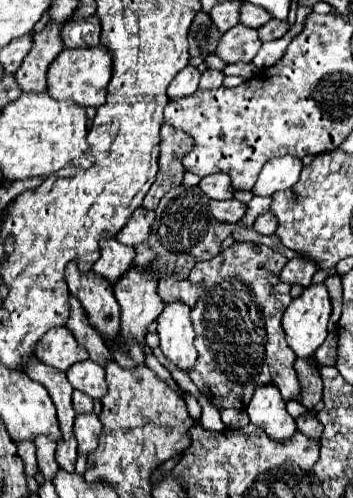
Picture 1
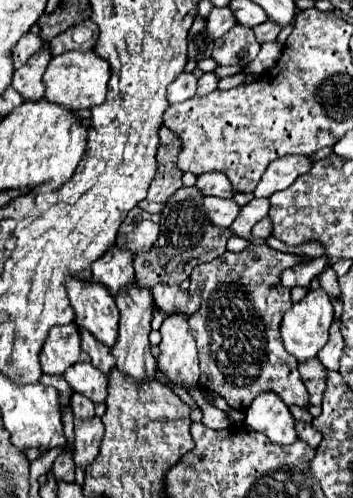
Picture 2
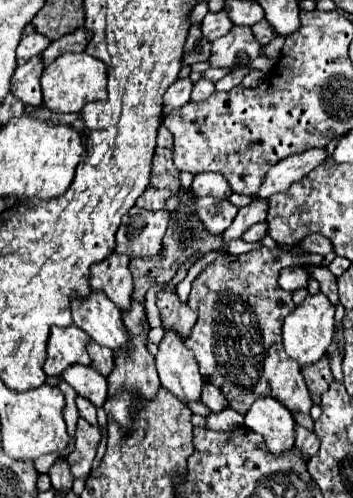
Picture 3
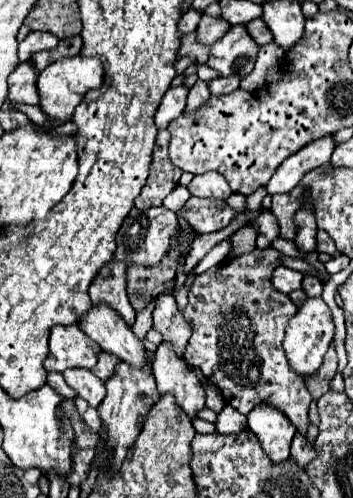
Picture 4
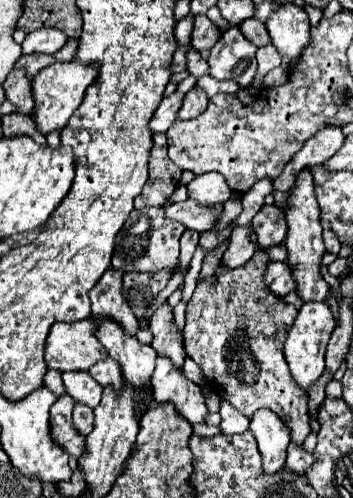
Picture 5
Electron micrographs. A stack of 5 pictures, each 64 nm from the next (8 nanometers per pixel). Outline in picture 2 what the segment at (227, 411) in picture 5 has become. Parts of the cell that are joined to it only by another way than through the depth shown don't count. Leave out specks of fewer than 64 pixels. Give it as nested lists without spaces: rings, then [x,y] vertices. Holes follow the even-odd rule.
[[[200,390],[190,392],[190,396],[198,402],[202,414],[204,414],[204,418],[202,418],[202,424],[204,424],[204,426],[208,426],[208,428],[212,428],[212,430],[224,430],[224,428],[230,426],[230,414],[214,408],[214,406],[210,406],[210,402],[206,402],[206,398],[202,396]]]

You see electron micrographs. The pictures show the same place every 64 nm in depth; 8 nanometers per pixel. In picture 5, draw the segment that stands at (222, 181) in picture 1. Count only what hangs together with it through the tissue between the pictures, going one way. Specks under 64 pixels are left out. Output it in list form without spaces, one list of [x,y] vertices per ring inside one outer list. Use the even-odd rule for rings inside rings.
[[[216,172],[196,176],[186,188],[188,188],[188,198],[200,200],[200,204],[224,204],[232,194],[224,176]]]

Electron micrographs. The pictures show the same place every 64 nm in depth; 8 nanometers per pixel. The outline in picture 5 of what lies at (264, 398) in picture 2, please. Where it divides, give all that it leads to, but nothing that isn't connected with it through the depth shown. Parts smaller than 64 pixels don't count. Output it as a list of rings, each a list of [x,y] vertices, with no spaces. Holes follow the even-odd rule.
[[[260,410],[250,420],[250,432],[258,442],[262,454],[262,472],[276,474],[286,462],[286,448],[290,444],[290,432],[278,420],[272,410]]]

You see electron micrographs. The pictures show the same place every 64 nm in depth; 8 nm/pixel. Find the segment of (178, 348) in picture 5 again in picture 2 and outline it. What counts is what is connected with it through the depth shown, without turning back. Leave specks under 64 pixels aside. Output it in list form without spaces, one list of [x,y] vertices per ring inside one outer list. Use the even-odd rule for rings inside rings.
[[[156,284],[152,288],[156,306],[166,314],[182,314],[190,318],[196,308],[200,308],[200,296],[190,296],[182,292],[178,286],[166,286],[166,284]]]

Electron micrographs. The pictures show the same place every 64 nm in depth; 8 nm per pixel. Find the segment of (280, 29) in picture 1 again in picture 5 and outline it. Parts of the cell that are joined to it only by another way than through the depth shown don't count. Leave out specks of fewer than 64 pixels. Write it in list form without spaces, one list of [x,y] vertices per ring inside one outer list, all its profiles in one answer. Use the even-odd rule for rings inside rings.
[[[248,18],[248,20],[244,20],[242,24],[238,24],[238,28],[242,30],[242,34],[254,44],[254,46],[266,46],[266,44],[270,44],[270,36],[268,36],[268,30],[266,30],[266,26],[262,24],[262,22],[258,22],[258,20],[252,20],[252,18]]]

